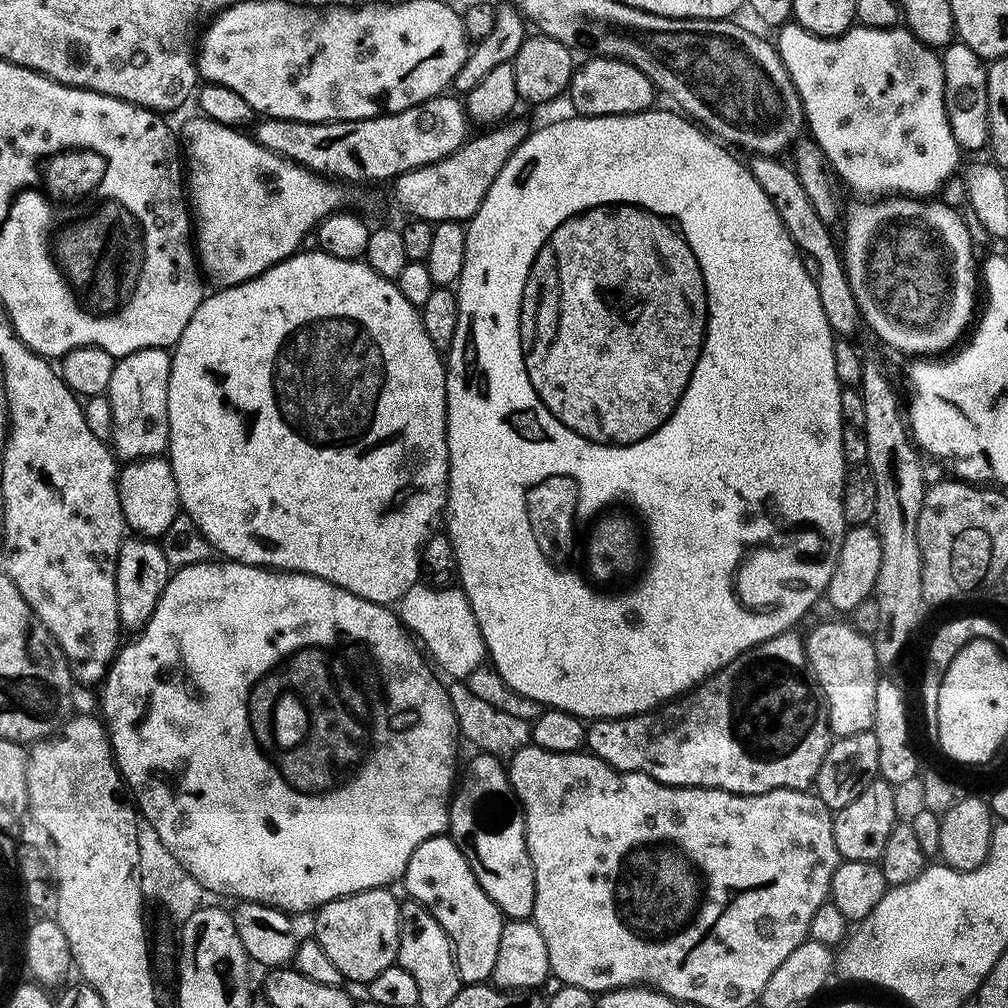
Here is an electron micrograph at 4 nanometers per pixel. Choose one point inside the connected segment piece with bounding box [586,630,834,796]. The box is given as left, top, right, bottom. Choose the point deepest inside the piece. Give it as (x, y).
(761, 723)

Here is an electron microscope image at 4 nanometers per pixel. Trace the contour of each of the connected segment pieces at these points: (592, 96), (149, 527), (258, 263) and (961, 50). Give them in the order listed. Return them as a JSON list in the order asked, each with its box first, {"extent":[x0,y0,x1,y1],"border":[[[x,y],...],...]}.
[{"extent":[566,55,658,116],"border":[[[593,55],[572,73],[572,82],[566,93],[572,99],[572,112],[577,116],[629,116],[646,112],[658,97],[657,89],[642,70],[624,60],[611,60],[608,56]]]},{"extent":[117,457,181,540],"border":[[[165,457],[129,461],[117,475],[117,488],[125,523],[139,537],[155,540],[163,537],[174,518],[181,513],[178,484],[174,479],[172,465]]]},{"extent":[182,114,345,288],"border":[[[199,114],[193,116],[193,120],[184,124],[182,144],[187,159],[188,156],[192,159],[190,204],[194,209],[194,236],[198,241],[198,263],[203,275],[209,281],[212,279],[216,286],[231,288],[234,284],[261,276],[266,269],[293,255],[303,245],[300,243],[307,236],[309,239],[313,229],[327,216],[345,207],[344,192],[340,189],[343,187],[335,179],[317,176],[310,169],[263,148],[251,135],[243,136],[243,131],[227,128],[225,124]]]},{"extent":[940,42,988,153],"border":[[[953,42],[943,49],[940,57],[942,74],[944,75],[944,101],[946,102],[946,118],[950,118],[950,132],[954,134],[954,142],[965,153],[976,152],[988,148],[988,99],[986,98],[986,61],[970,46]]]}]

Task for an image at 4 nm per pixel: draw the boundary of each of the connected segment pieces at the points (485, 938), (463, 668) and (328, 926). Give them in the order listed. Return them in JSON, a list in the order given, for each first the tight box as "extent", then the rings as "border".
[{"extent":[402,835,506,985],"border":[[[451,835],[426,838],[426,842],[410,854],[410,862],[406,862],[402,877],[403,884],[407,895],[430,910],[438,926],[446,930],[454,950],[461,985],[491,981],[494,962],[498,962],[498,941],[502,939],[506,917],[498,910],[490,894],[478,886],[478,878],[474,878],[474,870],[470,870],[466,854],[458,850]]]},{"extent":[398,582,488,678],"border":[[[418,582],[406,590],[406,594],[398,601],[400,623],[422,645],[423,651],[430,657],[431,663],[436,664],[452,678],[466,678],[475,668],[481,667],[488,656],[488,647],[482,638],[482,630],[478,630],[478,622],[474,618],[474,610],[470,606],[468,596],[459,586],[433,586],[428,582]]]},{"extent":[314,888,400,986],"border":[[[371,888],[365,892],[355,892],[340,896],[337,900],[323,904],[315,913],[316,932],[314,939],[326,950],[330,962],[338,966],[345,981],[366,986],[382,970],[396,963],[398,938],[400,937],[400,906],[392,890]]]}]

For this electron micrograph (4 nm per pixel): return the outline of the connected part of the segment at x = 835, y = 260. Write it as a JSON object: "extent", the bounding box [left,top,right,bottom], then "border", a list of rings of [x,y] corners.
{"extent":[750,155,862,338],"border":[[[753,155],[750,160],[752,177],[758,182],[758,186],[762,186],[762,190],[766,190],[766,194],[772,205],[778,210],[790,238],[810,261],[811,267],[814,269],[818,298],[822,301],[826,322],[831,326],[833,333],[840,338],[855,337],[855,332],[862,328],[860,307],[850,290],[841,249],[832,241],[833,229],[824,224],[822,218],[818,218],[818,213],[815,212],[814,205],[810,203],[810,198],[802,187],[795,167],[781,162],[781,159],[774,156]]]}

